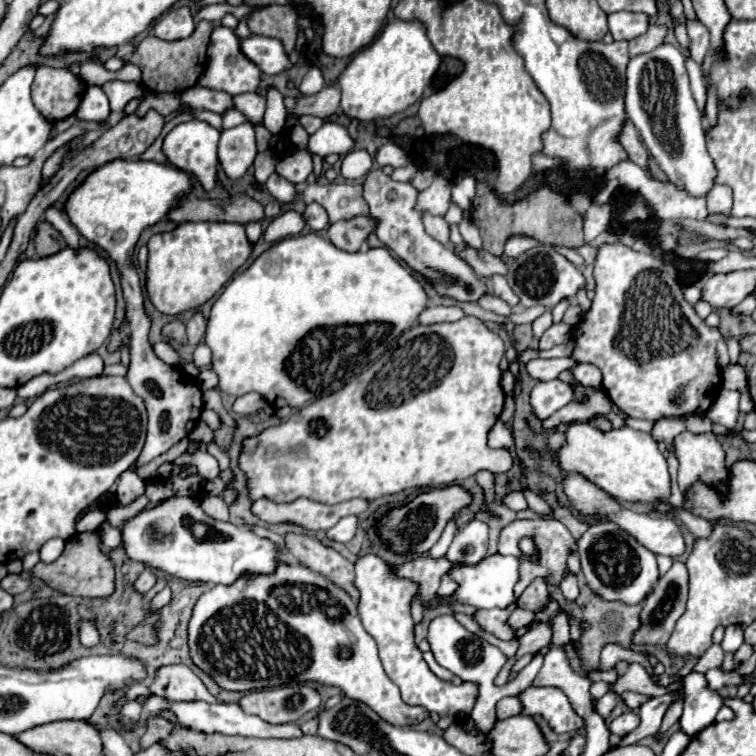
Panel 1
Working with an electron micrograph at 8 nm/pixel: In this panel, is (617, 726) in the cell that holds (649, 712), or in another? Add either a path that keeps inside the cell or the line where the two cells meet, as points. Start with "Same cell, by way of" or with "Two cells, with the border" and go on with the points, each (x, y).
Two cells, with the border (621, 738), (624, 738), (626, 735), (632, 733), (632, 731), (635, 731), (638, 728), (638, 725), (641, 723), (641, 719), (638, 715), (637, 710)

